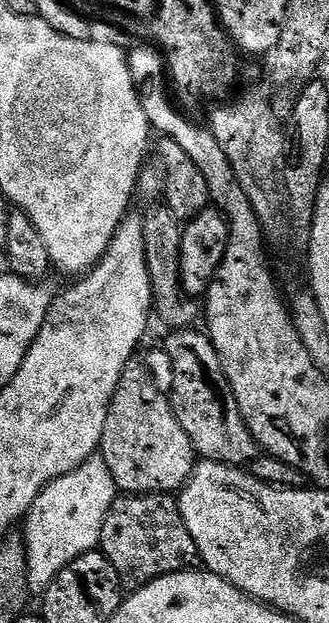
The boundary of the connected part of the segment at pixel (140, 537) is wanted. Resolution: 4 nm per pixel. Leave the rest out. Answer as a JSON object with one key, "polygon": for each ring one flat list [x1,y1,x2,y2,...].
{"polygon":[[170,494,116,497,105,516,98,549,115,569,120,587,131,592,166,574,190,570,199,558,193,536,189,536,189,528,179,515,179,503]]}

